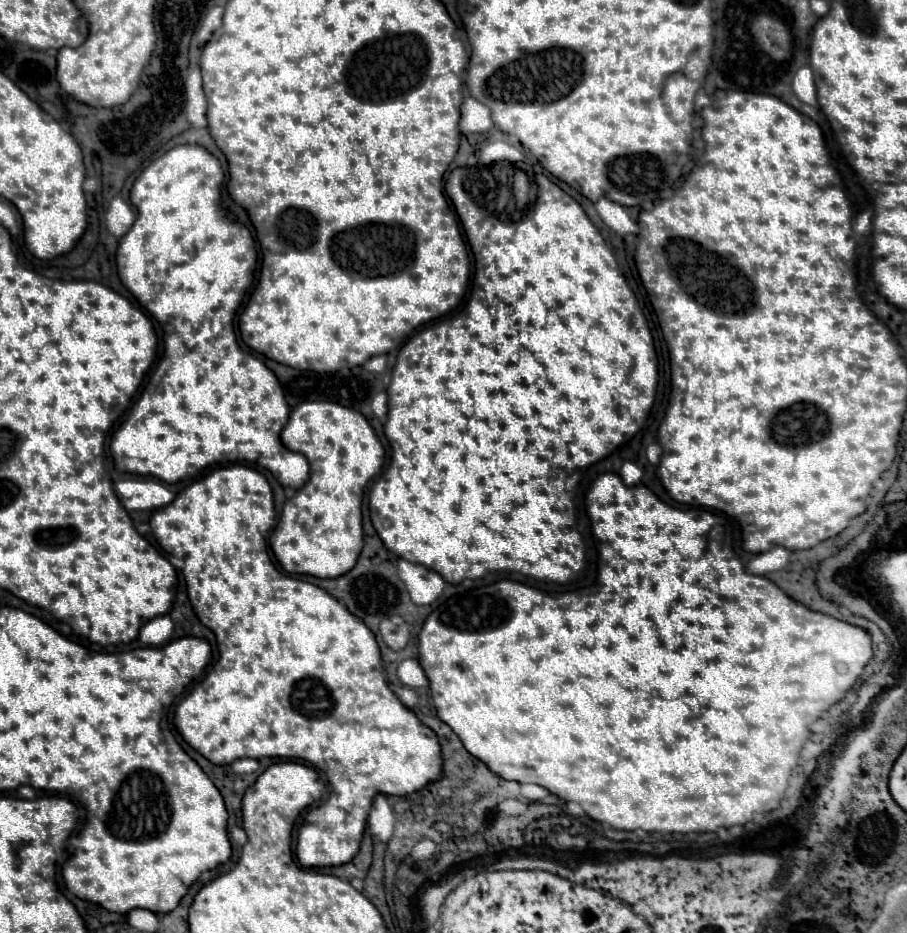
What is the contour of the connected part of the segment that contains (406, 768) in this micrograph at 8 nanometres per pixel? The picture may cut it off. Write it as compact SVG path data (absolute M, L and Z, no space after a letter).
M234 465L234 467L216 469L210 475L202 477L200 481L194 481L190 487L186 487L170 505L152 513L152 519L150 519L152 533L166 553L184 559L182 573L184 573L184 579L188 585L188 599L190 599L192 607L198 611L200 621L208 629L214 631L216 641L218 641L218 649L220 649L218 665L214 665L214 669L206 675L206 679L200 685L196 685L178 703L174 723L176 723L176 727L186 743L190 743L198 753L202 753L206 759L210 759L212 763L218 763L218 765L230 765L232 761L242 759L242 757L254 757L254 759L288 757L288 759L304 759L304 761L312 763L314 767L318 767L320 771L324 771L326 781L328 781L332 791L330 791L328 801L324 801L322 807L310 809L310 813L306 817L308 823L304 823L300 827L296 857L298 857L302 867L334 867L334 865L344 865L344 863L352 861L352 857L358 853L360 841L362 841L362 835L366 829L368 811L370 811L372 799L376 795L380 795L380 793L382 795L410 795L414 791L420 791L428 783L434 783L436 779L440 779L440 767L444 767L444 761L440 759L440 741L436 739L436 733L430 727L424 727L424 723L420 723L416 713L410 711L408 707L404 707L400 703L400 699L394 695L394 691L390 689L390 685L384 677L380 647L376 643L374 633L368 629L368 625L360 617L352 615L338 599L328 595L324 589L320 589L308 581L280 575L276 565L270 561L268 551L266 551L266 541L270 537L274 517L276 515L274 515L274 499L270 493L270 485L262 473L258 473L254 467L248 467L248 465Z

